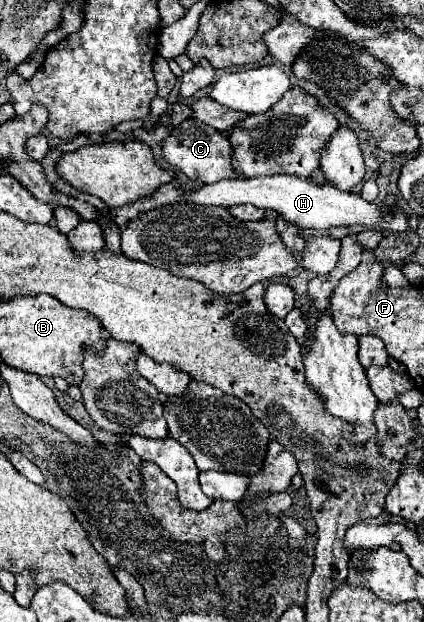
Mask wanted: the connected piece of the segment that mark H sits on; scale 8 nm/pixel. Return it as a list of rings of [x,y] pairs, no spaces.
[[[278,174],[278,176],[256,176],[244,180],[220,180],[210,186],[202,186],[200,190],[188,194],[188,202],[202,206],[222,206],[230,208],[234,204],[254,204],[262,210],[276,210],[284,220],[298,224],[300,228],[318,228],[328,230],[332,226],[356,226],[366,224],[374,226],[382,222],[380,206],[362,200],[358,194],[342,192],[334,186],[316,186],[310,180],[302,180],[298,176]]]

